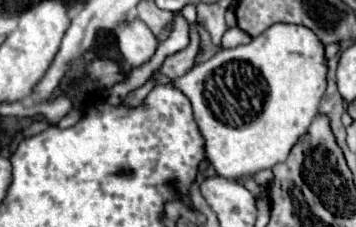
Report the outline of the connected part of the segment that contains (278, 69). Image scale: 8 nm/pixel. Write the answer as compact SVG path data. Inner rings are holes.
M274 23L246 45L220 49L212 59L194 65L186 75L176 79L176 87L190 99L194 119L206 141L206 155L216 173L226 179L248 177L260 169L282 163L292 145L304 135L318 113L320 99L326 91L326 55L324 45L314 31L294 23Z

